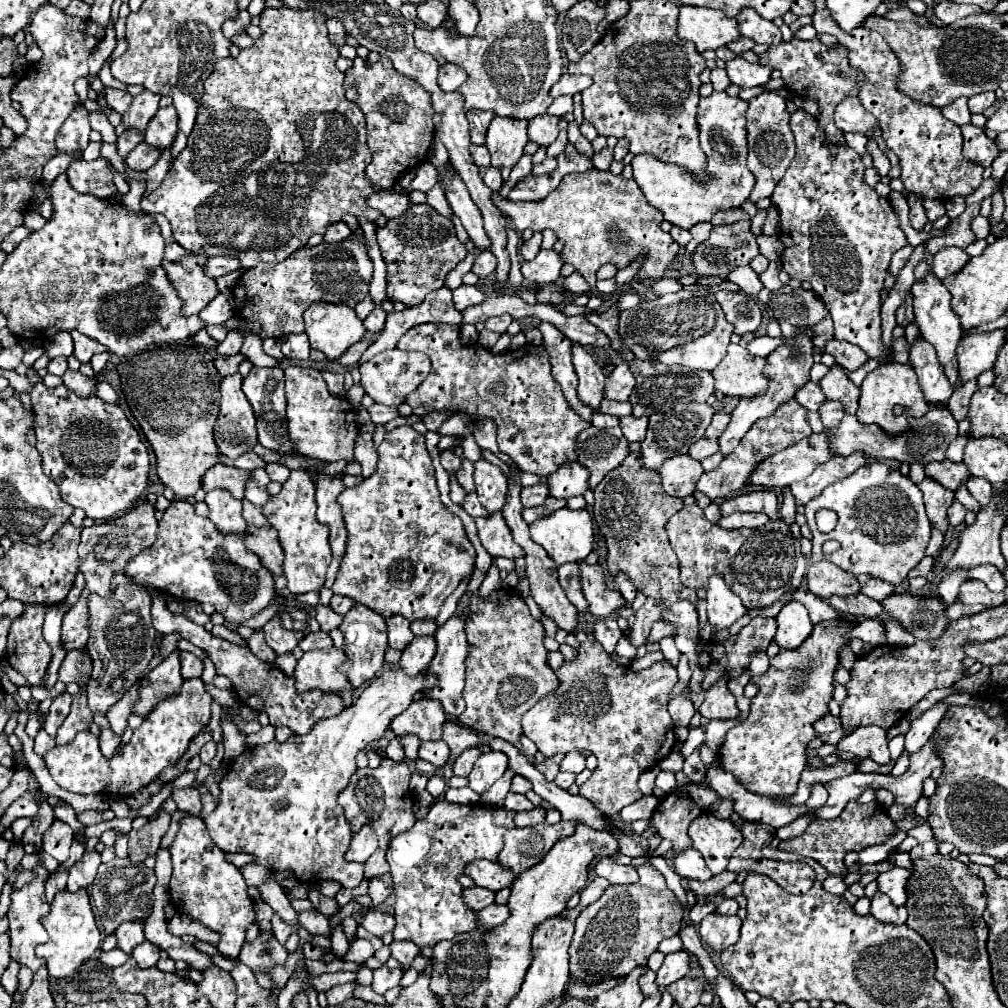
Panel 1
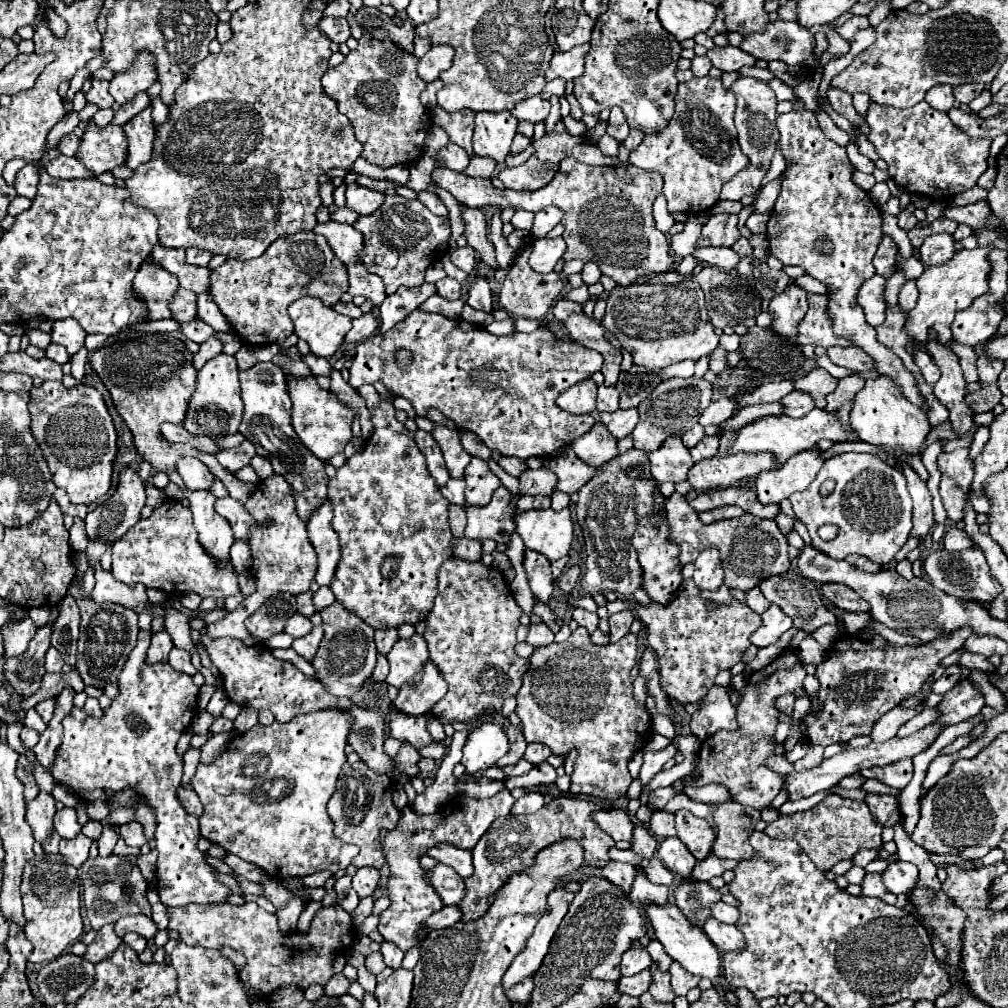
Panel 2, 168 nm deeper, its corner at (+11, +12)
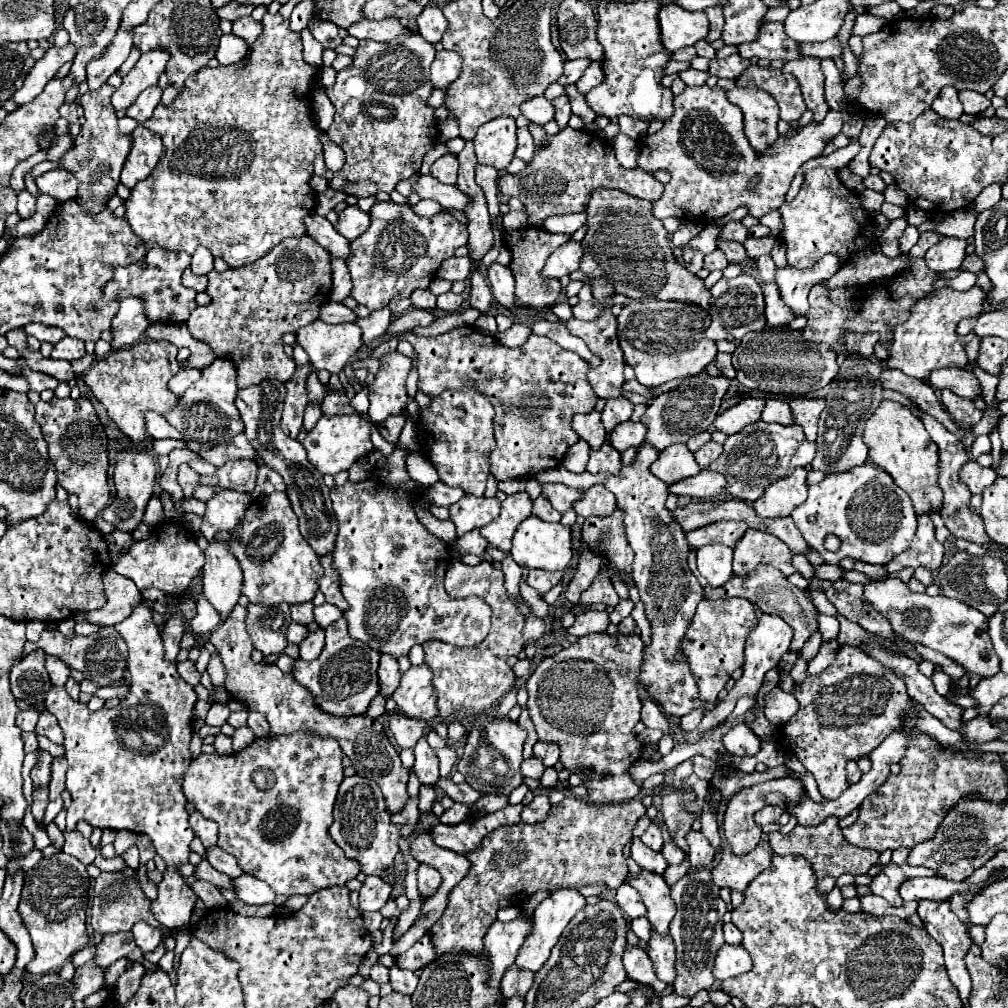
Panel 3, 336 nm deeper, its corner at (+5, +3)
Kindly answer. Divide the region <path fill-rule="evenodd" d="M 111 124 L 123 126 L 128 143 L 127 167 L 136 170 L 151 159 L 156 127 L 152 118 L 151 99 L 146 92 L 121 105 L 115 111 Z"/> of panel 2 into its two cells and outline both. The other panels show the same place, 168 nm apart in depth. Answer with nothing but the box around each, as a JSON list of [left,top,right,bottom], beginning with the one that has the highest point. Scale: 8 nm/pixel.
[[111,92,151,126],[123,106,156,170]]

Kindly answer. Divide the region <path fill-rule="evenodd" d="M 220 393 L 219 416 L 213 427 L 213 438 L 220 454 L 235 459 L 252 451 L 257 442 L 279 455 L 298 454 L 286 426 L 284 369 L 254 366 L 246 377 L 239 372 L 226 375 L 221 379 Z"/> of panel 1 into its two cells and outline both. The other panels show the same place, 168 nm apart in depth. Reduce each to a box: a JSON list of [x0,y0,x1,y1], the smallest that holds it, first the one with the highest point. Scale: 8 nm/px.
[[242,367,297,455],[213,372,258,459]]

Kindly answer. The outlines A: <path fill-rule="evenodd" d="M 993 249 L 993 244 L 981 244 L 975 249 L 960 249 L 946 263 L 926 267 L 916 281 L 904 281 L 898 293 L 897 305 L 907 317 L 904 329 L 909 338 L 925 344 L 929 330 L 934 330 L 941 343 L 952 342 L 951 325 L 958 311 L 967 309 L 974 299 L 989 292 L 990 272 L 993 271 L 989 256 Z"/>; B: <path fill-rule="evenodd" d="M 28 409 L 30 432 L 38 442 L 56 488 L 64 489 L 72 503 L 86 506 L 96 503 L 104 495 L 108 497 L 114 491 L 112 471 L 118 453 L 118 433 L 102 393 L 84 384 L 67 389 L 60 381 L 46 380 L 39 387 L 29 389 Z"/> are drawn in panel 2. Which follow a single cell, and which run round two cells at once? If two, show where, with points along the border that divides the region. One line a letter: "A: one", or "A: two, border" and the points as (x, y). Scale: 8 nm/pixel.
A: two, border (915, 281), (918, 296), (913, 308), (909, 312), (908, 318)
B: one

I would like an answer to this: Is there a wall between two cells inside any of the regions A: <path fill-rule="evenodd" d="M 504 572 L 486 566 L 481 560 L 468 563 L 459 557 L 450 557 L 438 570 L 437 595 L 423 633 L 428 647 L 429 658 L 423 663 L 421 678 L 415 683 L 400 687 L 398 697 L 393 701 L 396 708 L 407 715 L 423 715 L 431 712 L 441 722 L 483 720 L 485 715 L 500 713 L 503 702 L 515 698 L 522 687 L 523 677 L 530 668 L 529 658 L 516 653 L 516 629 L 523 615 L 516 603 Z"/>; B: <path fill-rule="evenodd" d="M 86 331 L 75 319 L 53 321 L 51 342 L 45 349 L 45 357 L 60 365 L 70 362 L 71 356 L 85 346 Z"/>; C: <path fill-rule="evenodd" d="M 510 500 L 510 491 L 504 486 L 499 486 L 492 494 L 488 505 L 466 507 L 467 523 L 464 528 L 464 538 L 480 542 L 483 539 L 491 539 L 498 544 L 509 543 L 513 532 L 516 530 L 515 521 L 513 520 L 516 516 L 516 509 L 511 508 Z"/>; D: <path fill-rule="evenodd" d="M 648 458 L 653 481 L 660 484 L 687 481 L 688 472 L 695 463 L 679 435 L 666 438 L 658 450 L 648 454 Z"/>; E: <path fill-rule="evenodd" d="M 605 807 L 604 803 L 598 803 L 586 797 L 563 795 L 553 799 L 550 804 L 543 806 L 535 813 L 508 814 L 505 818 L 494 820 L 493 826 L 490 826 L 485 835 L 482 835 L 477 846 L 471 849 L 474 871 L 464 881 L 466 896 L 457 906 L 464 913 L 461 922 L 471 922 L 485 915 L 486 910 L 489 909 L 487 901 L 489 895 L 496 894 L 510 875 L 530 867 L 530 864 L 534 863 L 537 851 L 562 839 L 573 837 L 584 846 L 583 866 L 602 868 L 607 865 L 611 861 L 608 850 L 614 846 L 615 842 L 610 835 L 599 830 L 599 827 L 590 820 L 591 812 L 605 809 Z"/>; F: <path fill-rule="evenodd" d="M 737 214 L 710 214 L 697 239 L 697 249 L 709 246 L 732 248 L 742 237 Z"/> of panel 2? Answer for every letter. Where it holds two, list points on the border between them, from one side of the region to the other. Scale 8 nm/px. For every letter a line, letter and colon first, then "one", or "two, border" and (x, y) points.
A: two, border (428, 658), (436, 665), (447, 684), (447, 691), (431, 708), (431, 711)
B: two, border (50, 342), (61, 344), (71, 355)
C: one
D: one
E: one
F: one

